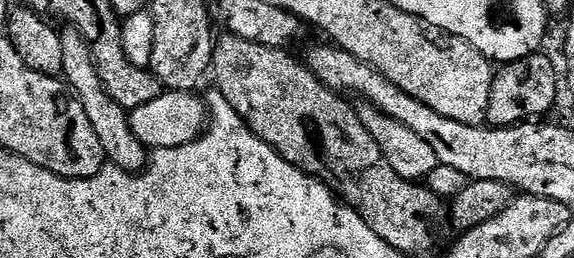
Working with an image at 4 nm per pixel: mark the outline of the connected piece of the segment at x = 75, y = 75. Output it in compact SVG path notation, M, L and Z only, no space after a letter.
M66 26L61 31L61 44L63 45L61 75L68 90L83 105L83 113L87 113L87 121L91 121L91 129L95 129L95 137L99 137L99 145L103 145L106 160L112 166L124 171L134 173L144 171L147 166L147 149L141 144L139 137L135 137L135 133L131 129L129 112L124 111L107 93L93 61L89 43L75 28Z

